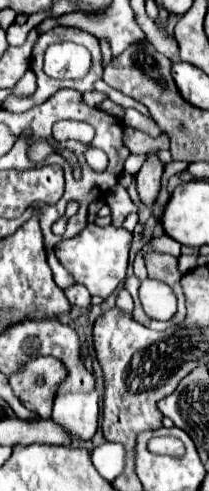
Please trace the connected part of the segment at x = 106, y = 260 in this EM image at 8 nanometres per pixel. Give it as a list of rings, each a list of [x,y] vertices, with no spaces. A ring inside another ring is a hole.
[[[87,224],[85,230],[81,230],[73,240],[61,240],[61,244],[57,244],[55,248],[55,254],[61,264],[75,276],[75,280],[91,292],[91,296],[107,298],[125,280],[131,238],[133,234],[125,228],[99,228],[97,224]]]

